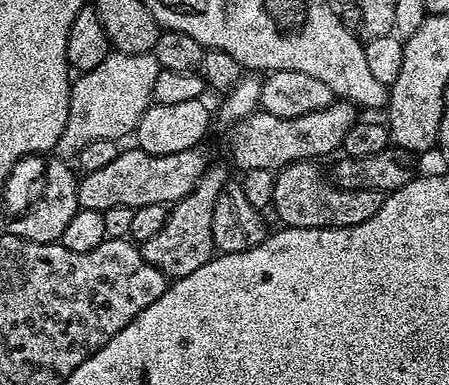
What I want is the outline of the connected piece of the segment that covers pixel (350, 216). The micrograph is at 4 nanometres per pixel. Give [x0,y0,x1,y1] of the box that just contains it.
[271,161,386,228]

